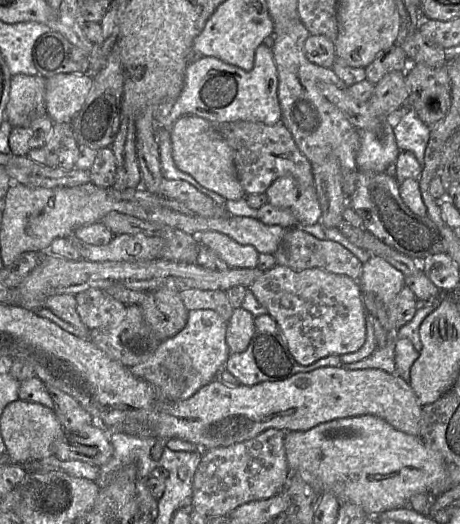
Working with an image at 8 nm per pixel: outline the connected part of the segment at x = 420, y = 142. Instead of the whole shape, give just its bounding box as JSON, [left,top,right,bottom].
[392,109,431,167]

